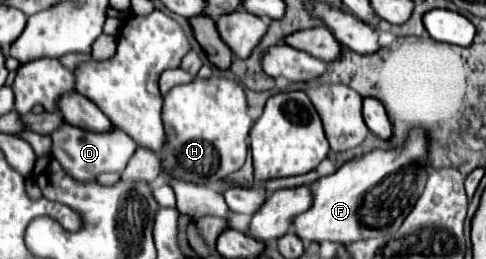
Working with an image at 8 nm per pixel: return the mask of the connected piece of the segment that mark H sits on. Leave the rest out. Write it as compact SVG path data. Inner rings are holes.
M210 77L176 85L164 95L162 119L170 139L162 167L172 175L190 179L190 183L206 185L206 181L224 179L244 165L252 119L248 115L246 93L234 79Z

